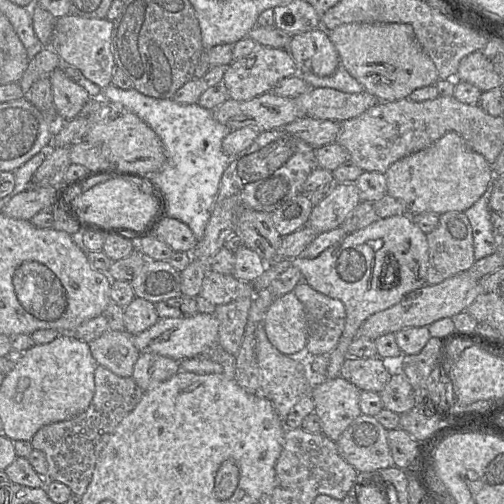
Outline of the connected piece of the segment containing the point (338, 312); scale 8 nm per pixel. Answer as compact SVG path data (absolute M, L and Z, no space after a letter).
M303 278L293 290L296 297L302 302L307 319L307 344L305 352L299 357L307 360L308 357L329 355L337 346L343 333L346 322L346 309L339 299L334 299L314 290Z

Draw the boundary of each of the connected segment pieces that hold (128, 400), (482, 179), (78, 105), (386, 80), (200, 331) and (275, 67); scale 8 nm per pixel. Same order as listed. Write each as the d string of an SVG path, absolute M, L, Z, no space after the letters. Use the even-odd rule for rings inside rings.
M98 365L95 370L95 393L89 407L81 414L48 424L31 439L33 449L41 451L48 463L48 481L65 484L72 494L82 497L93 474L98 455L121 420L141 400L144 391L133 377L120 377Z
M454 131L447 132L429 147L397 160L384 174L387 194L403 202L408 215L465 212L494 180L491 164Z
M62 64L49 74L49 78L59 117L65 121L74 119L89 101L90 95L82 86L65 75Z
M347 23L328 32L340 56L340 64L379 101L408 98L414 90L439 80L434 62L418 42L410 24Z
M198 312L186 318L159 318L145 331L134 336L134 344L140 354L155 353L172 358L178 362L183 359L202 356L218 344L219 322L212 314Z
M258 45L253 52L226 67L223 81L229 98L247 101L271 91L280 80L296 74L298 68L288 49Z

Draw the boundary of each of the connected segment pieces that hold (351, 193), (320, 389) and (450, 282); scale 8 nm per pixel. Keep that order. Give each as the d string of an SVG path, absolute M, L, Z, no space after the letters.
M336 183L331 193L319 204L312 207L306 225L317 234L340 227L361 201L355 183Z
M341 377L318 378L314 380L311 397L314 412L321 420L322 433L336 442L341 434L362 413L360 409L361 391Z
M468 271L451 276L439 284L425 284L420 289L409 293L399 303L377 312L366 319L359 329L359 336L372 340L399 330L412 327L429 326L442 318L452 318L465 311L480 293L480 280L470 276Z

